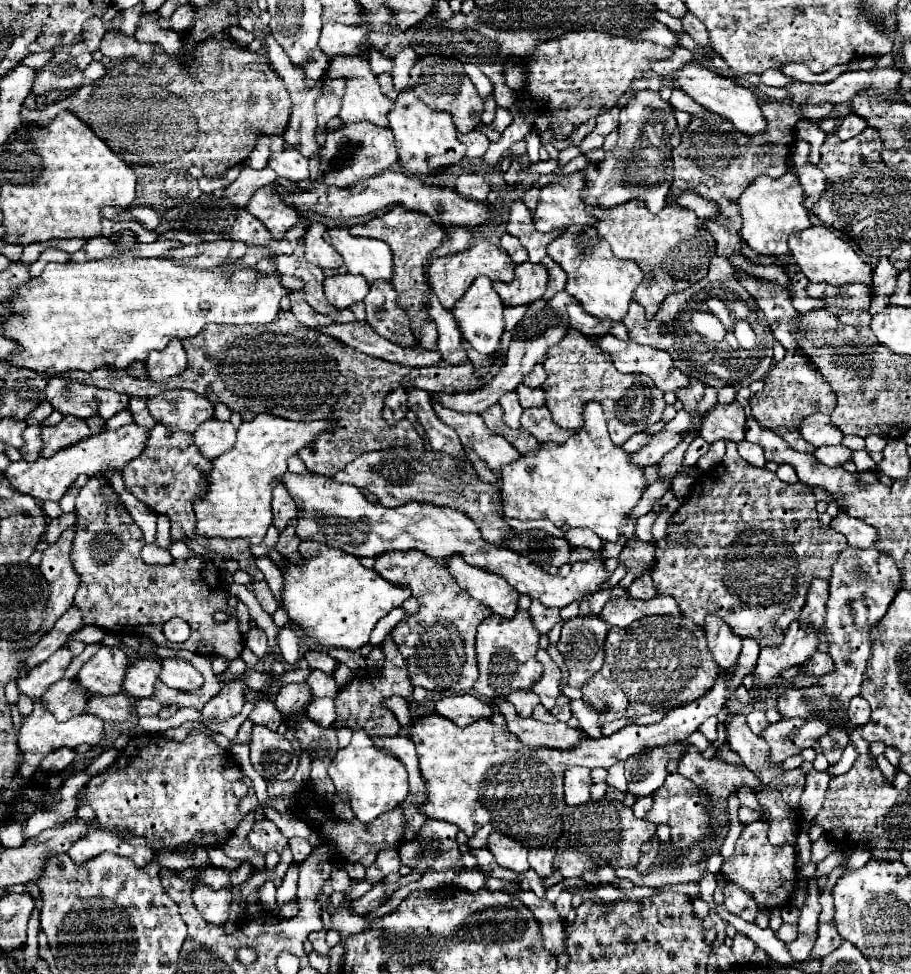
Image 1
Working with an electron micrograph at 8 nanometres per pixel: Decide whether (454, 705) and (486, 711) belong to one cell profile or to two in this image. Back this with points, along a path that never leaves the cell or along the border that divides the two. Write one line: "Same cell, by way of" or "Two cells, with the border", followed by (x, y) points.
Same cell, by way of (470, 709)

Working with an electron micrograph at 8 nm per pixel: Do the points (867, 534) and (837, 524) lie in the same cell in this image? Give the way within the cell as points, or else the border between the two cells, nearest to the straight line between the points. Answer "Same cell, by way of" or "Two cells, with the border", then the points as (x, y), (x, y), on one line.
Same cell, by way of (862, 528)

